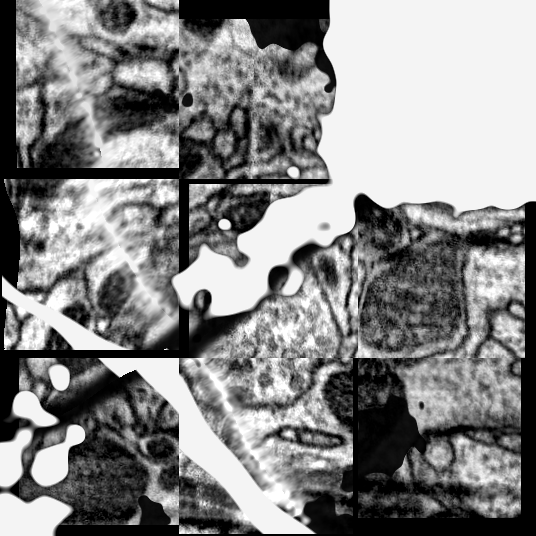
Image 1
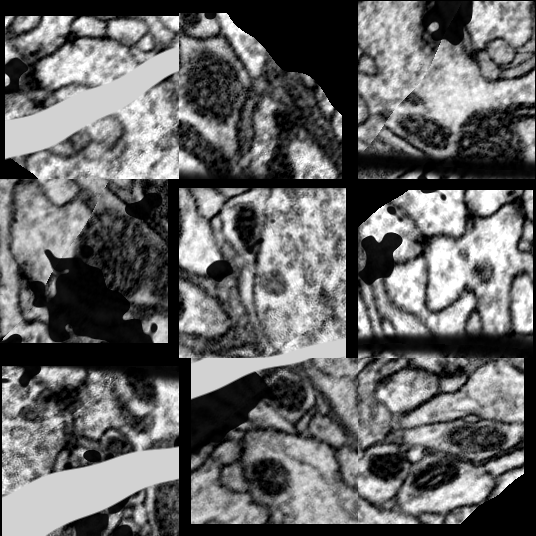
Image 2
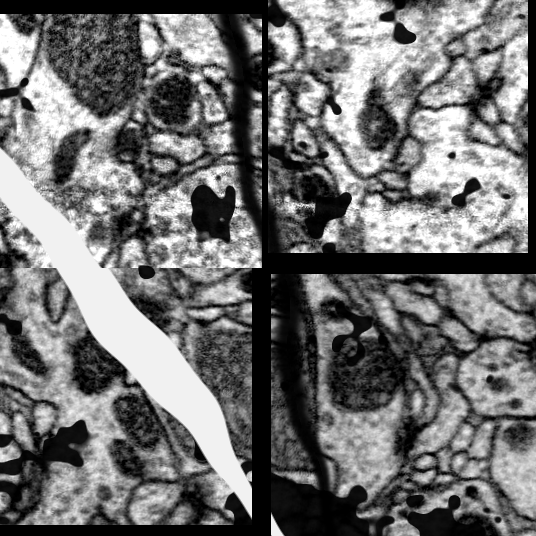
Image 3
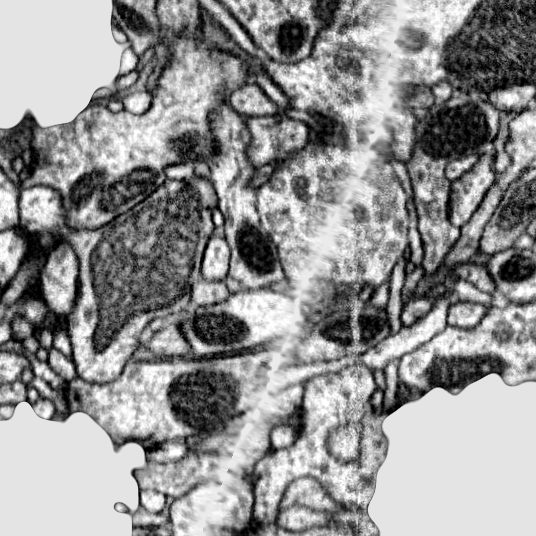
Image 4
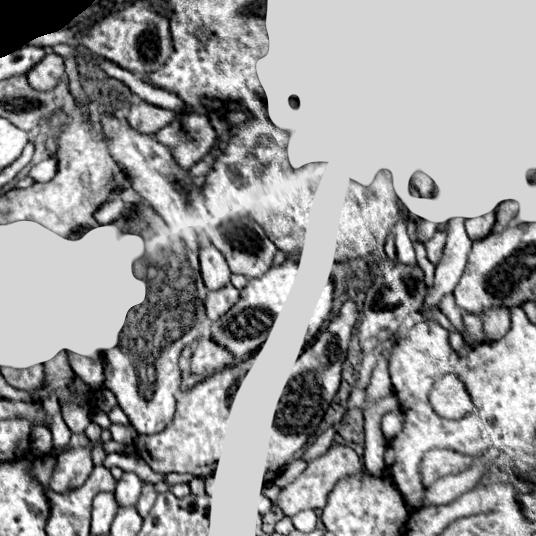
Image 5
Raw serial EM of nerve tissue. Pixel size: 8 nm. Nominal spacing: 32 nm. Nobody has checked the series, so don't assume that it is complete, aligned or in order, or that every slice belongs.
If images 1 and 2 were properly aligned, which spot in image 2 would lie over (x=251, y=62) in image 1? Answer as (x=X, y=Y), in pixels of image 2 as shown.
(x=133, y=164)

